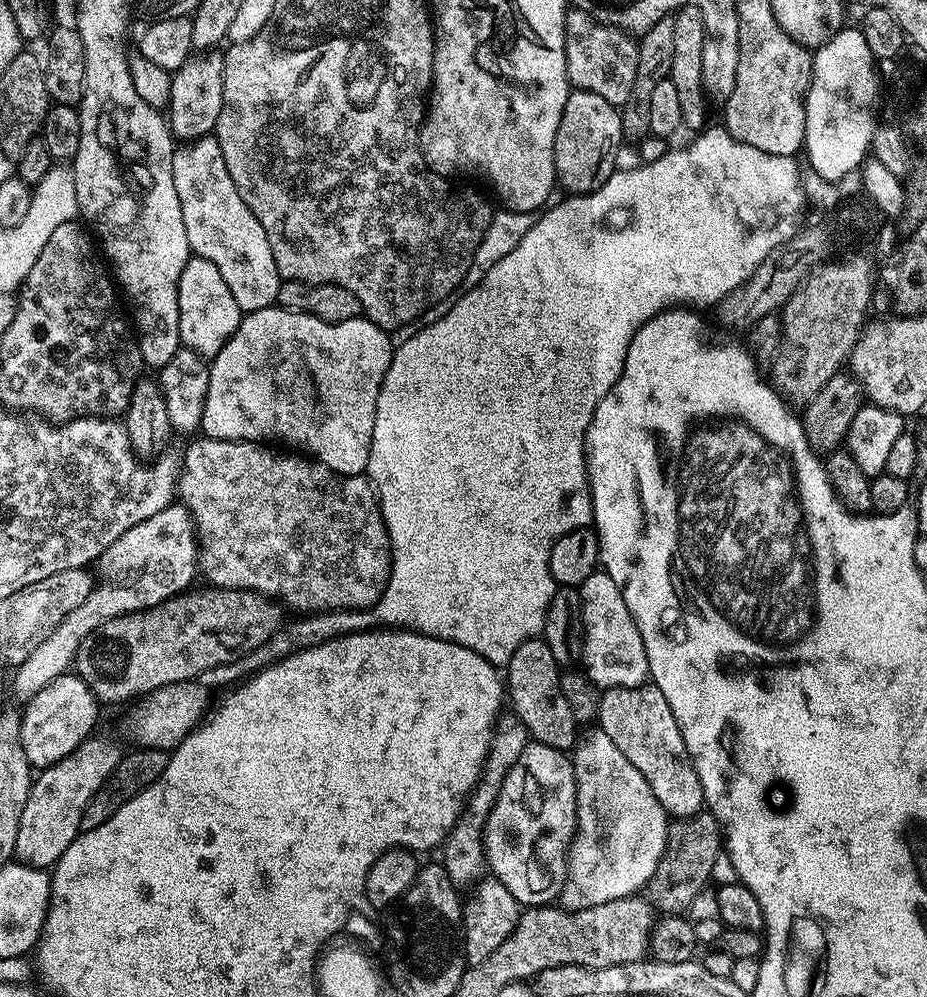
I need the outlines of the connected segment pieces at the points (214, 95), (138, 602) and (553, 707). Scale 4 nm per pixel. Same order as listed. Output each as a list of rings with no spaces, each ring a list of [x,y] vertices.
[[[204,50],[189,56],[185,64],[171,73],[170,102],[166,107],[166,123],[180,142],[215,133],[218,114],[222,114],[224,89],[224,52]]]
[[[173,502],[166,510],[158,510],[154,518],[146,518],[146,522],[130,526],[130,530],[126,530],[126,534],[122,534],[122,538],[118,538],[114,546],[101,554],[98,567],[101,584],[99,580],[86,600],[57,625],[36,647],[34,654],[26,658],[26,662],[15,665],[16,677],[11,677],[10,692],[20,702],[34,698],[34,694],[38,694],[42,686],[50,686],[54,678],[65,675],[73,667],[78,646],[84,641],[86,634],[102,626],[104,620],[165,604],[172,596],[179,596],[185,591],[192,579],[197,579],[196,525],[192,523],[188,509],[179,502]]]
[[[543,638],[524,642],[506,665],[506,688],[511,700],[513,698],[520,707],[518,718],[528,727],[529,737],[537,744],[572,750],[578,743],[576,716],[572,713],[573,701],[564,691],[561,681],[561,665],[556,664],[550,646]]]

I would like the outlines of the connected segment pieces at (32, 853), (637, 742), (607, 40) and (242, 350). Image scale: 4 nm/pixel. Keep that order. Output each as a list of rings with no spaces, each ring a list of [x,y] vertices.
[[[89,738],[78,746],[78,750],[74,750],[66,758],[62,758],[62,762],[58,762],[54,766],[43,769],[33,779],[32,789],[26,798],[26,806],[22,810],[22,818],[18,826],[18,842],[16,843],[15,859],[21,860],[24,864],[29,864],[29,869],[51,869],[62,858],[62,854],[66,850],[66,846],[70,846],[70,842],[74,842],[74,838],[80,835],[82,829],[82,814],[86,810],[86,806],[90,802],[90,798],[94,798],[94,794],[98,794],[98,790],[106,782],[106,778],[110,778],[110,774],[118,766],[122,749],[116,744],[111,744],[108,740],[96,740],[97,738]]]
[[[645,682],[636,688],[607,689],[599,700],[599,727],[610,734],[626,758],[638,766],[646,782],[650,782],[654,798],[658,798],[669,817],[695,818],[705,811],[704,787],[686,750],[680,724],[670,708],[670,702],[666,700],[666,694],[655,684]]]
[[[569,7],[564,13],[564,53],[568,83],[573,89],[599,94],[617,106],[630,98],[634,70],[638,70],[638,44],[629,33],[598,22],[581,8]]]
[[[279,306],[249,312],[241,319],[238,330],[228,339],[226,346],[222,346],[222,350],[217,356],[211,357],[208,369],[208,393],[206,394],[204,417],[200,423],[200,428],[203,435],[210,440],[247,440],[249,442],[276,442],[272,440],[281,440],[284,443],[281,445],[291,446],[296,450],[306,450],[309,457],[319,460],[321,464],[334,470],[340,476],[358,476],[367,473],[368,459],[374,438],[374,418],[378,410],[378,394],[386,370],[392,364],[393,351],[389,333],[385,329],[379,328],[373,320],[367,318],[327,324],[318,318],[309,316],[306,312],[288,312]]]

